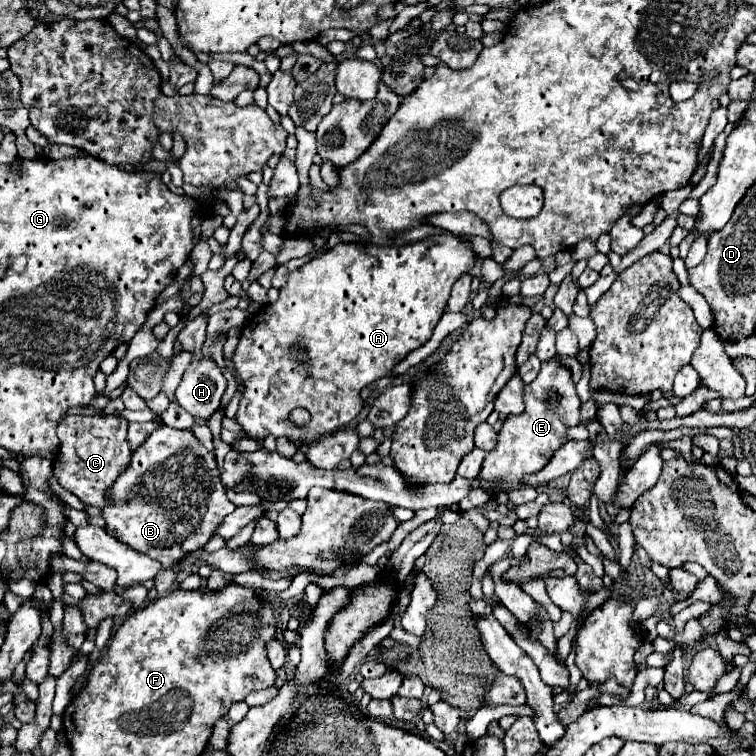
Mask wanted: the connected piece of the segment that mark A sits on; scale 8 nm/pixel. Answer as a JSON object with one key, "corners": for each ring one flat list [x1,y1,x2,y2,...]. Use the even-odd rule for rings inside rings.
{"corners":[[446,232,446,234,428,236,428,238,420,240,420,242,412,242,412,244,406,244,406,246,378,246,378,244,372,244,372,242,366,242,366,244,360,244,360,242,338,244,338,246,318,254,316,258,312,258,312,262,304,264,300,270,290,272,286,286,280,290,278,302,276,304,266,304,264,308,260,308,260,312,256,312,252,316,252,320,244,326,240,342,238,342,238,346,234,350,234,356,232,356,232,362,234,362,236,370,238,370,238,376,244,382,244,394,242,394,242,400,240,400,240,408,236,412,236,420,242,424,244,432,248,436,252,436,252,438,258,438,258,440,264,440,268,434,274,434,276,438,286,436,290,442,308,444,308,442,314,442,316,438,320,438,324,434,332,434,334,430,340,430,340,428,348,426,360,414,360,410,364,406,364,404,360,404,362,388,366,388,368,384,372,384,378,378,390,376,390,370,394,368,394,364,398,364,412,350,420,348,422,344,426,344,430,340,434,326,438,324,442,312,446,310,448,294,450,294,454,282,462,274,468,274,472,270,474,260,476,260,476,254,474,254,472,246,468,244,468,240,464,236,452,236,452,234],[300,406,306,408,310,412,310,416,312,416,312,420,302,428,298,428,296,424,290,424,290,412,294,408,300,408]]}

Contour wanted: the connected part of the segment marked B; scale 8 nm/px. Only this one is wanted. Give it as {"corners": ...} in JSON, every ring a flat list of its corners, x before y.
{"corners":[[160,426,154,430,148,440,132,454,128,468,108,488,106,502,112,502,102,508,106,532,116,540,128,544,128,548,158,560,162,564,162,570,174,566,176,562,182,562,186,554,202,550,206,542,216,534,224,518,236,510,236,506,226,498,214,454,200,446,190,430,174,430,170,426]]}

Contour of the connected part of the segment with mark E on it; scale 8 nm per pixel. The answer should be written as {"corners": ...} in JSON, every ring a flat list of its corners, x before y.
{"corners":[[554,356,542,362,542,368,534,382,524,388,526,410,518,416,508,416,498,434,498,444,486,454,480,478,488,482,502,482,502,488,494,488,490,494,510,492,520,488,520,478,542,470,552,454,566,442,566,428,580,424,580,398,576,394,570,370]]}

